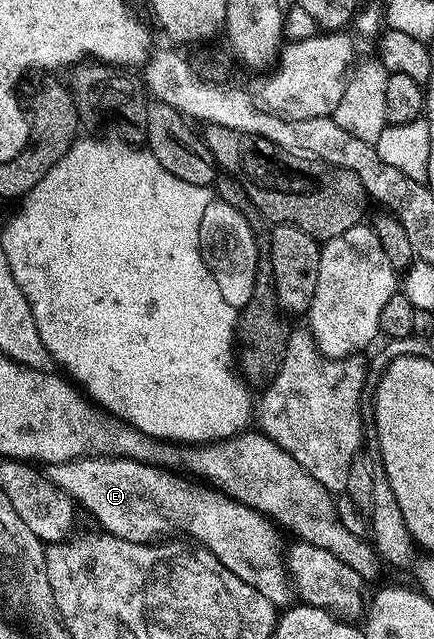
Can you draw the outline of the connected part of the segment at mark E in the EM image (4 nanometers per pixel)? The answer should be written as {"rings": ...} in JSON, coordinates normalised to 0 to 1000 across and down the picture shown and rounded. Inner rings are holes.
{"rings":[[[200,715],[113,726],[111,748],[157,772],[187,798],[191,793],[244,829],[247,839],[353,851],[376,842],[373,831],[385,831],[392,840],[440,837],[553,909],[608,928],[622,944],[671,942],[673,919],[645,862],[641,869],[636,828],[601,801],[500,767],[445,767],[406,745],[346,728],[302,715]]]}

